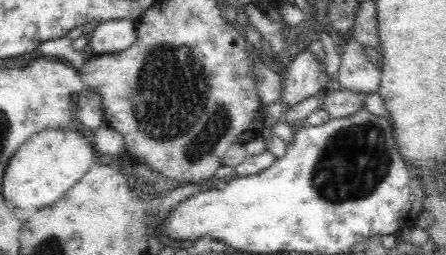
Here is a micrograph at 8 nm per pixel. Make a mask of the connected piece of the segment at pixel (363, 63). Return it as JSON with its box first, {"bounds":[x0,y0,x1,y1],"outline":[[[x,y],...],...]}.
{"bounds":[335,38,381,93],"outline":[[[353,38],[341,46],[342,66],[335,85],[354,92],[374,93],[380,86],[381,70],[365,56],[365,49]]]}

